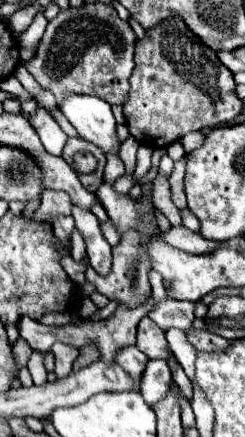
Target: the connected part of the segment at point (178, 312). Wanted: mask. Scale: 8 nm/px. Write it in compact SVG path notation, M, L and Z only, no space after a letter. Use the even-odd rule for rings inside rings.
M151 270L148 278L155 299L155 307L148 313L148 317L165 331L169 327L179 327L183 331L191 329L191 321L195 317L193 315L193 305L195 303L169 299L163 287L163 278L156 271Z

